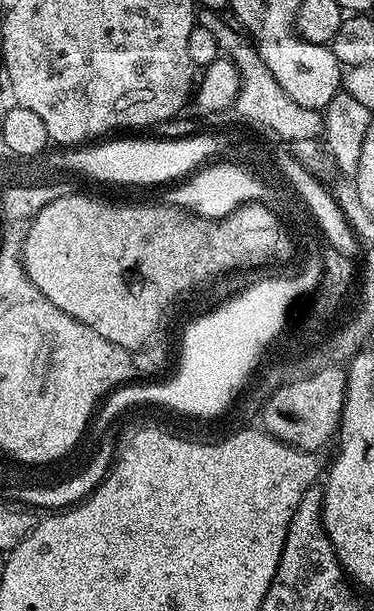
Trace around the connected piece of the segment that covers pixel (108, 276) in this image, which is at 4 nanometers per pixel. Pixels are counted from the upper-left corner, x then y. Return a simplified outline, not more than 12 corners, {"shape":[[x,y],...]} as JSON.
{"shape":[[70,194],[29,281],[127,350],[176,296],[294,254],[268,203],[217,219]]}

